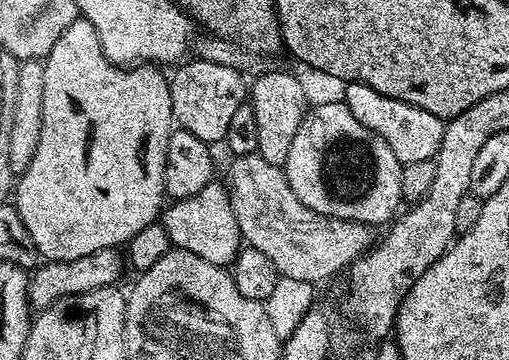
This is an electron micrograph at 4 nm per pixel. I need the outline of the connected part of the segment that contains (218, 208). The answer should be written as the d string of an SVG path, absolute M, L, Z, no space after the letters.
M210 183L190 198L169 203L163 209L162 223L173 249L189 251L206 262L232 266L242 251L238 218L235 217L232 199L223 183Z

